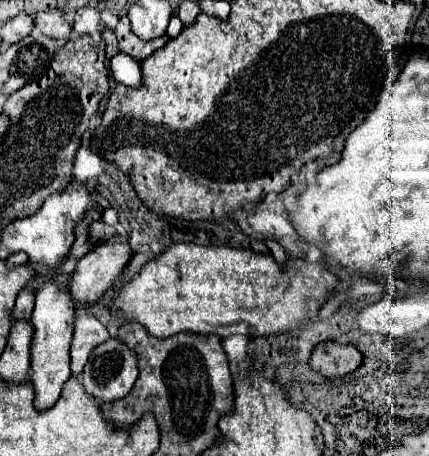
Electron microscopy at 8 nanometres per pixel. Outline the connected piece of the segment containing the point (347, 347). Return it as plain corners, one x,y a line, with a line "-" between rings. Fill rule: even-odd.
326,340
316,344
310,366
324,374
326,378
340,378
344,374
354,372
362,362
362,354
352,344
340,344
334,340

